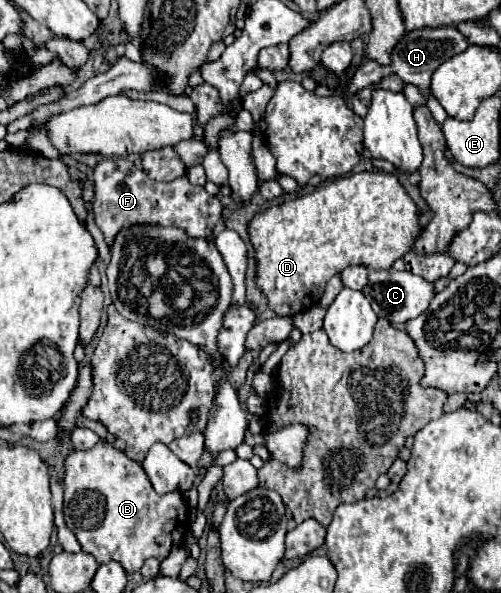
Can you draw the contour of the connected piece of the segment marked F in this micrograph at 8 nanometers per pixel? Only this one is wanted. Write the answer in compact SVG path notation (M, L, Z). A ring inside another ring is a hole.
M102 159L94 167L94 183L96 183L96 199L92 203L94 221L98 229L104 233L108 247L116 235L134 225L160 225L160 227L178 227L184 229L188 237L208 239L222 219L222 203L218 197L208 195L204 187L192 185L186 175L170 181L156 183L150 181L144 171L136 169L126 159Z

